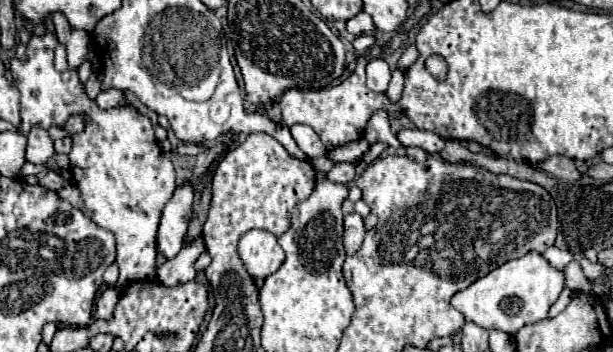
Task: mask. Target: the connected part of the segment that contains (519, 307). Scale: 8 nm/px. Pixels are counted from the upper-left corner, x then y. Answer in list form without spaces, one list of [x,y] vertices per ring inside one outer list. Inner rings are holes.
[[[526,253],[524,257],[508,261],[486,277],[474,281],[470,287],[456,293],[450,303],[466,317],[466,321],[484,329],[494,327],[514,335],[524,325],[546,319],[548,309],[556,303],[564,285],[564,271],[552,267],[540,253]]]

